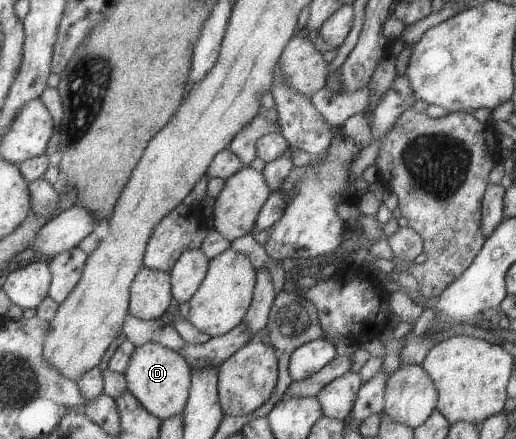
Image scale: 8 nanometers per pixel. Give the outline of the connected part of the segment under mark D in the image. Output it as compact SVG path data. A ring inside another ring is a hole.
M147 342L133 350L123 375L126 388L145 411L157 419L166 420L181 414L185 407L191 381L190 370L184 357L178 353L155 342Z

